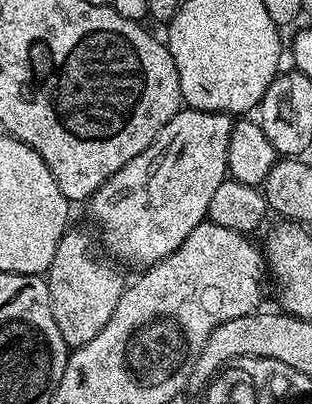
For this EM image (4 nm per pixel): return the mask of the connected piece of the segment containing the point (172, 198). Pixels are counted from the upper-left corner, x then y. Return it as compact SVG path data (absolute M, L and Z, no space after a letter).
M190 107L180 108L179 113L173 115L173 119L169 119L169 123L165 123L165 127L161 127L157 139L153 139L153 143L149 143L149 147L145 147L145 151L141 151L141 155L137 155L137 159L129 159L129 163L125 163L125 167L121 167L121 171L117 171L112 177L105 179L105 183L101 183L101 187L97 187L97 191L89 199L91 217L99 224L99 229L103 232L103 245L112 253L110 256L116 262L128 261L131 265L139 265L138 267L154 265L155 262L165 259L165 255L169 255L177 247L181 247L181 243L185 243L185 239L189 235L189 231L193 231L193 227L197 227L203 221L208 220L207 212L209 211L209 203L213 203L213 194L217 192L217 187L221 187L221 183L228 180L229 177L227 148L229 147L232 124L232 118L225 113L210 113Z

